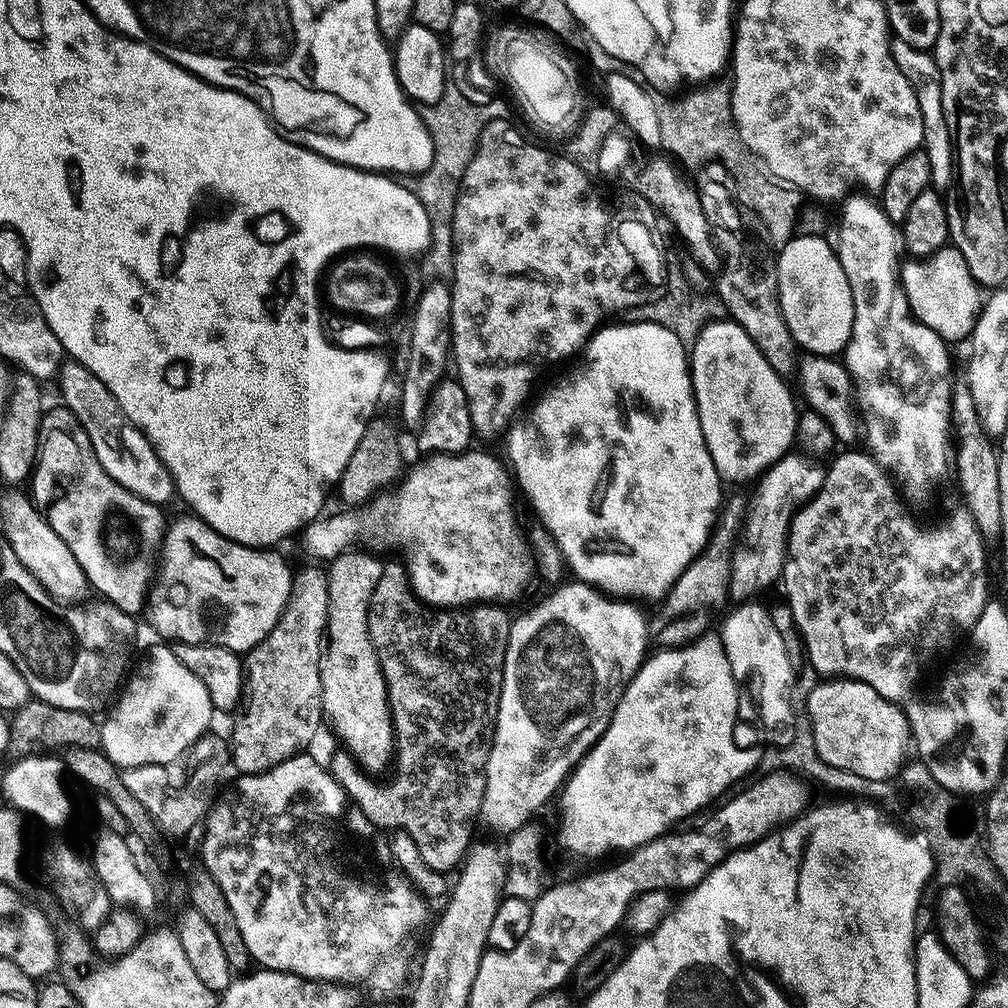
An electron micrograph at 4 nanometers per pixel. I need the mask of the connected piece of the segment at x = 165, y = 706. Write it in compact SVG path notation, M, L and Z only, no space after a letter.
M164 647L150 649L148 657L137 666L136 673L134 668L111 705L112 713L100 724L100 748L121 770L174 762L174 758L181 756L194 741L199 740L211 729L208 727L212 724L214 709L210 694L206 694L206 686L202 686L197 676L191 670L186 670L182 662L178 662L171 647Z

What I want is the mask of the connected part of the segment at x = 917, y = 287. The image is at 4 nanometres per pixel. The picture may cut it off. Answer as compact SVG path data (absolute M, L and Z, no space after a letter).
M945 246L932 256L909 259L900 269L900 284L904 288L912 315L930 326L934 334L946 342L964 342L969 339L985 297L982 294L980 296L981 285L970 274L970 266L966 266L966 258L962 258L958 249Z

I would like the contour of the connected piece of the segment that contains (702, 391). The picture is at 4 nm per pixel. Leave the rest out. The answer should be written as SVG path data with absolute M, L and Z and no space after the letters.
M733 320L711 321L703 327L689 355L692 392L695 394L699 425L711 460L721 481L746 482L757 479L793 447L799 409L781 373L774 370L755 346L753 339Z

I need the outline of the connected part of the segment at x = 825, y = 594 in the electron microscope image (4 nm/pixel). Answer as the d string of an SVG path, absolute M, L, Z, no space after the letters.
M844 450L840 457L837 455L827 465L824 473L824 484L816 492L816 495L800 508L792 518L792 524L789 526L782 585L784 584L784 592L788 595L788 608L792 611L792 620L796 623L801 638L804 639L811 666L826 678L849 678L866 682L868 686L877 690L882 697L892 703L899 703L905 701L912 694L910 693L912 686L917 682L926 662L951 644L951 637L954 632L969 631L986 610L986 605L990 600L990 597L988 597L988 572L984 569L984 547L986 547L986 544L980 535L980 531L977 530L972 516L966 510L959 510L960 512L954 513L941 528L919 528L904 513L904 508L900 505L901 497L898 495L888 473L868 455L867 451L848 451L852 450Z

